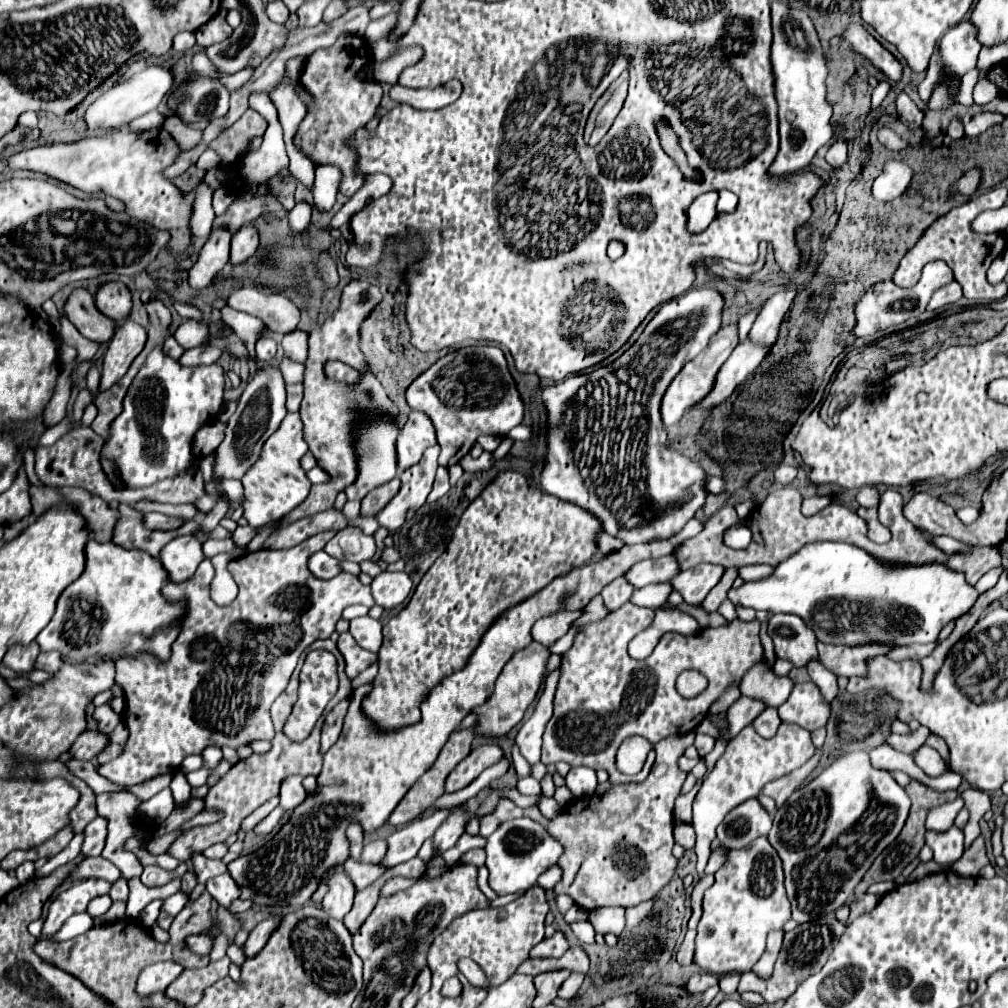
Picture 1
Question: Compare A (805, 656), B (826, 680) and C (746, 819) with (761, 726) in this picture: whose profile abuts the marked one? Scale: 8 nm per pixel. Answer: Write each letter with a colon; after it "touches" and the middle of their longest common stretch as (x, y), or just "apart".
A: apart
B: apart
C: apart

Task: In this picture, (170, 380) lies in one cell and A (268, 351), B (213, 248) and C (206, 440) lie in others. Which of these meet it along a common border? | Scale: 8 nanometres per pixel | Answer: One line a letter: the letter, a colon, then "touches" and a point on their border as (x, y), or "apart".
A: apart
B: apart
C: touches (193, 437)

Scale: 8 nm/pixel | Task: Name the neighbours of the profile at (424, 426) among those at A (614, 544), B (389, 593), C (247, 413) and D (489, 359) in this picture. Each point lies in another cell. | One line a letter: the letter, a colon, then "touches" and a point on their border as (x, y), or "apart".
A: apart
B: apart
C: apart
D: touches (430, 422)

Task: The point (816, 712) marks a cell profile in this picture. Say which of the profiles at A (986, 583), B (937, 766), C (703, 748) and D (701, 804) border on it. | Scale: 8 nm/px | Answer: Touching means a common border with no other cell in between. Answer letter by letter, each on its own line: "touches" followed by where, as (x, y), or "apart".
A: apart
B: apart
C: apart
D: touches (796, 724)

